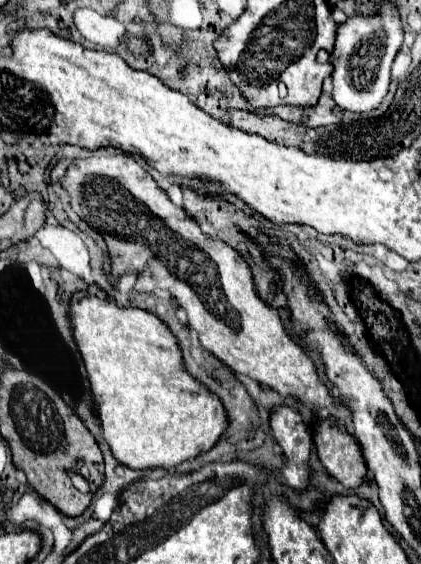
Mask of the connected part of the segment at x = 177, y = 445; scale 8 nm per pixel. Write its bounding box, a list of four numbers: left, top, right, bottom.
[69,292,227,468]

